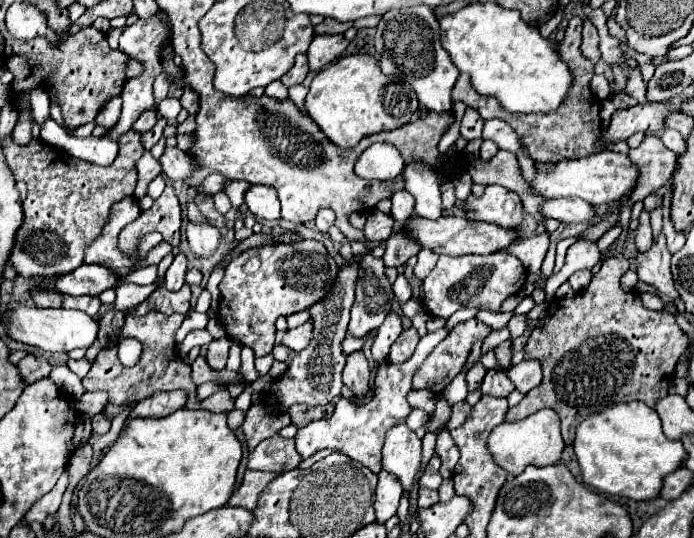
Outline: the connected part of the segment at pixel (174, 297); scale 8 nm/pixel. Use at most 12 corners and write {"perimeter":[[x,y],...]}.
{"perimeter":[[190,284],[180,292],[160,286],[126,316],[146,316],[160,310],[188,314]]}

